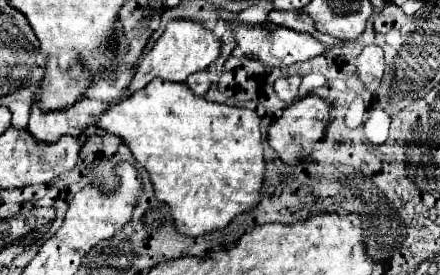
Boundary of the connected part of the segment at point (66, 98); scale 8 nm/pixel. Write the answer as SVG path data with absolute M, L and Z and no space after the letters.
M46 63L46 73L34 99L40 101L42 109L60 109L82 97L82 89L84 79L76 79L76 75L64 75L64 71L58 71L56 63Z

